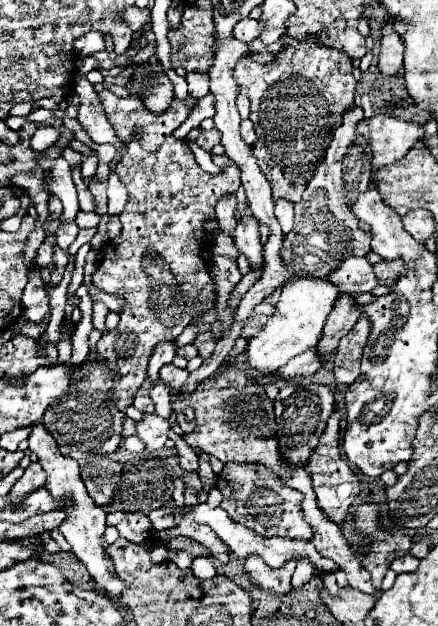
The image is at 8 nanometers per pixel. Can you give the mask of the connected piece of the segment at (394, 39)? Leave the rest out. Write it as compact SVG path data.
M391 23L381 29L381 51L379 51L379 71L383 75L395 75L403 69L403 41Z

